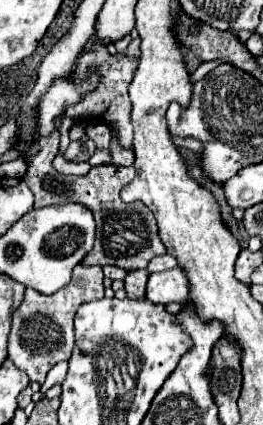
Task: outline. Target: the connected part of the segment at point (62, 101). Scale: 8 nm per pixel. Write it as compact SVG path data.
M90 74L82 86L76 86L72 80L58 80L38 102L38 132L36 136L48 136L54 130L52 120L64 114L68 104L76 104L86 90L92 90L98 84L98 74Z

